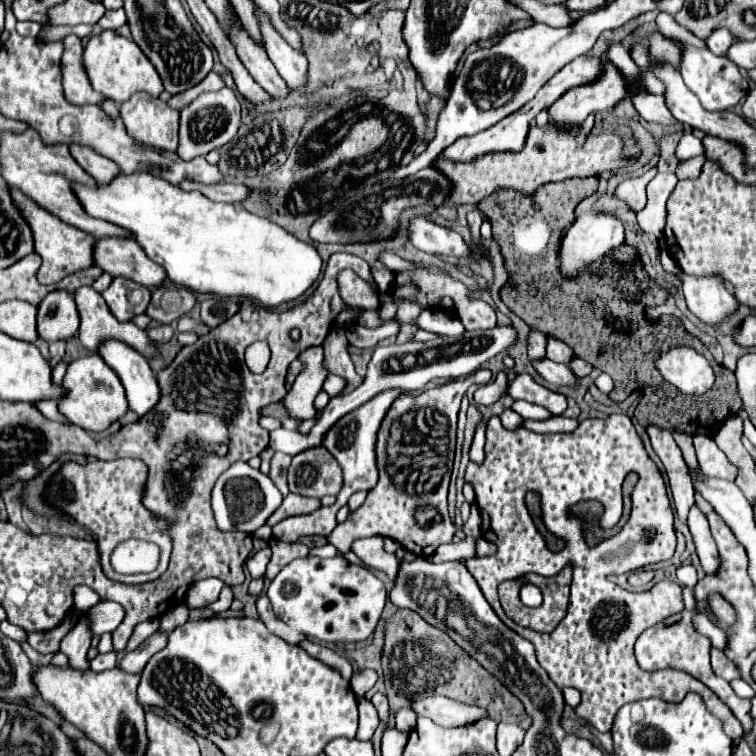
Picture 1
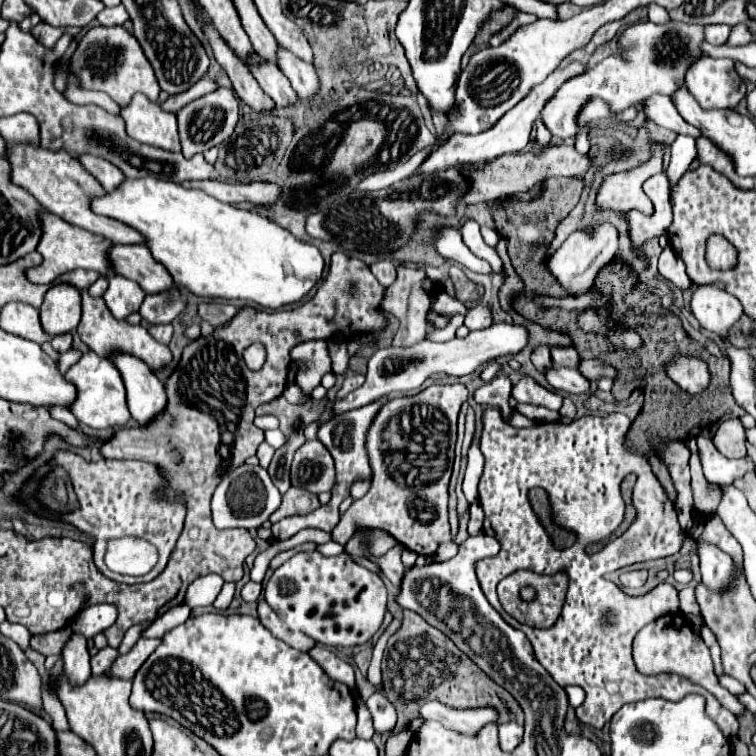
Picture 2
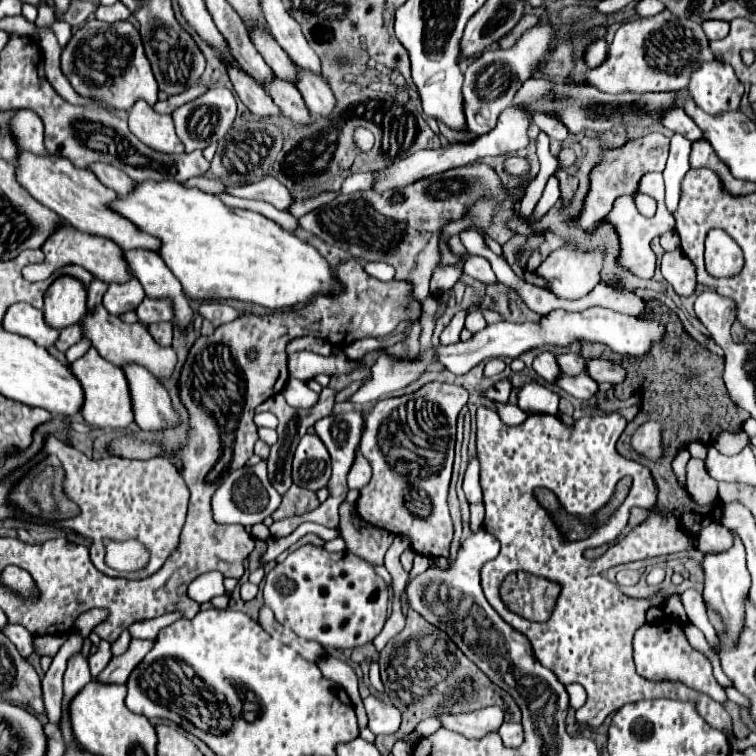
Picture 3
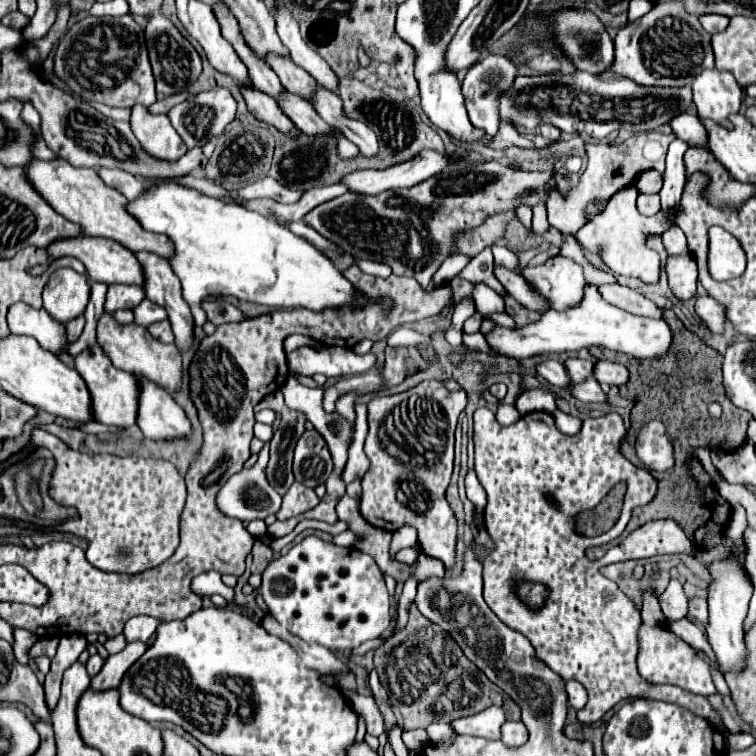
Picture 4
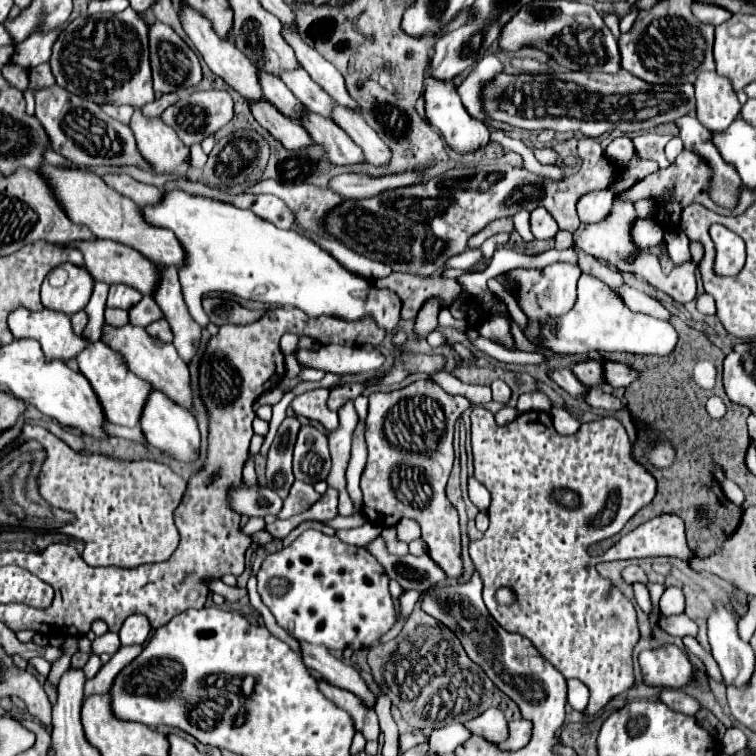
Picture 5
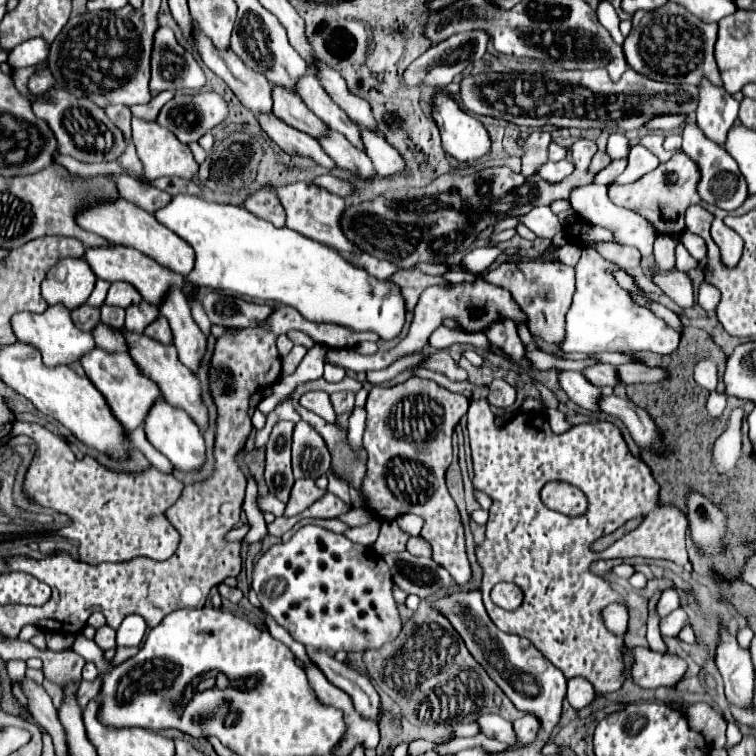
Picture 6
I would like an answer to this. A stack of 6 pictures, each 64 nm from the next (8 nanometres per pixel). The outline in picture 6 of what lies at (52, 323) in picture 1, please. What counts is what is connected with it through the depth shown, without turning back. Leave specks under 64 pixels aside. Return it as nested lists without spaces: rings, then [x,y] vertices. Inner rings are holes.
[[[64,258],[60,264],[68,270],[66,280],[58,282],[52,272],[48,272],[46,280],[42,282],[42,298],[48,302],[48,306],[62,304],[68,310],[74,310],[88,300],[96,278],[84,258]]]

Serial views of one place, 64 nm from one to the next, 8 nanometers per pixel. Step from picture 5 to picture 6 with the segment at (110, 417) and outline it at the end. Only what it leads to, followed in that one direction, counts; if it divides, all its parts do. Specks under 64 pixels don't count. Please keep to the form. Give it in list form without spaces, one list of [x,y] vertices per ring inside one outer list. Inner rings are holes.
[[[94,348],[86,356],[82,356],[80,364],[82,364],[86,376],[92,380],[92,384],[106,398],[112,414],[118,418],[118,422],[126,430],[134,430],[134,428],[142,426],[150,406],[162,396],[158,386],[138,370],[138,366],[132,362],[128,352],[126,354],[106,354],[106,350]]]

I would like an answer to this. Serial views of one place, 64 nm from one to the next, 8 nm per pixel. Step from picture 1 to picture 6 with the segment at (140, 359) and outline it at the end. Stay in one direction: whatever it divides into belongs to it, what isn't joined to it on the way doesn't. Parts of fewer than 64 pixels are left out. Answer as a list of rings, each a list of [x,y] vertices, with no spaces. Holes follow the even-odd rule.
[[[164,398],[156,400],[154,406],[150,408],[146,420],[144,420],[144,430],[146,430],[146,438],[148,442],[160,450],[178,470],[190,472],[190,470],[198,470],[204,464],[204,438],[200,428],[196,426],[196,422],[184,412],[178,410],[174,406],[170,406],[168,402],[164,402]]]

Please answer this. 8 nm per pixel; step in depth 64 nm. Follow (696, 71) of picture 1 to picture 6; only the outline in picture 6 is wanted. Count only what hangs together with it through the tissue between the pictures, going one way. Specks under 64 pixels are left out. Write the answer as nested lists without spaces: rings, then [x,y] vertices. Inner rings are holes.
[[[702,80],[698,86],[698,126],[702,132],[722,146],[726,132],[738,118],[740,102],[724,90],[724,86],[714,86],[710,80]]]

